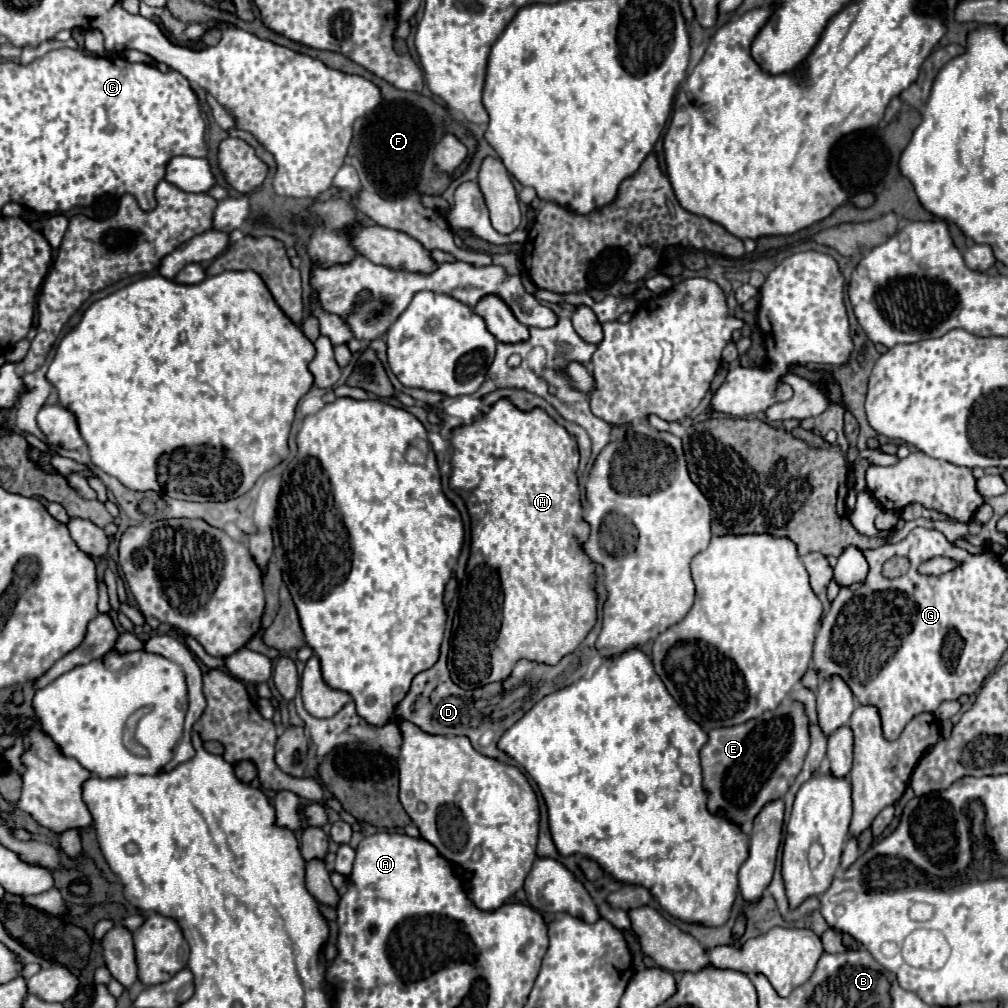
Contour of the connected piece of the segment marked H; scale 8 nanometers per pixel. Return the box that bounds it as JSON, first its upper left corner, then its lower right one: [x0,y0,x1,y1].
[448,398,596,688]

